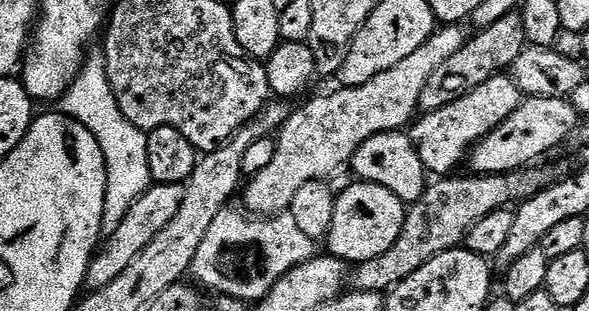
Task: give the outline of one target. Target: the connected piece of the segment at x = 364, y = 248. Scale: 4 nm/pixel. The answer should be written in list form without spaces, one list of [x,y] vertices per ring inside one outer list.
[[[353,182],[350,188],[340,190],[334,206],[334,220],[330,224],[327,237],[328,255],[337,256],[340,260],[356,266],[379,258],[395,246],[399,234],[405,225],[407,205],[400,200],[387,186]]]

